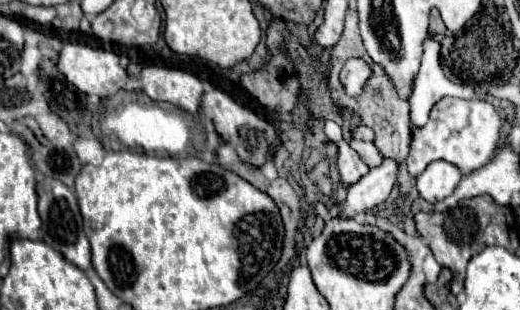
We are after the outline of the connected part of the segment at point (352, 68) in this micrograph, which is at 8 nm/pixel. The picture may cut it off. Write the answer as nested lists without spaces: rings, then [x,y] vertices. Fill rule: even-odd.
[[[351,58],[351,60],[343,66],[343,70],[341,70],[341,82],[343,82],[347,94],[357,96],[357,94],[361,92],[363,84],[365,84],[367,76],[371,76],[371,68],[369,68],[363,60]]]

